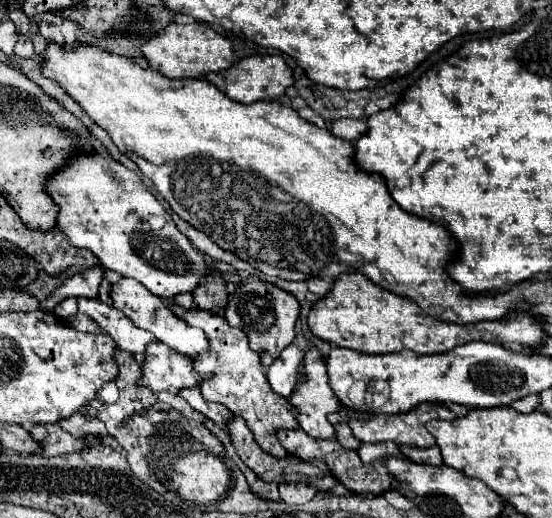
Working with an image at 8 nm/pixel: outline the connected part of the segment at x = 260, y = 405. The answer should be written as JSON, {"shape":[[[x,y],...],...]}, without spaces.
{"shape":[[[169,303],[169,307],[177,317],[187,321],[191,327],[203,329],[211,343],[209,353],[203,353],[201,357],[193,359],[197,365],[197,371],[203,377],[207,377],[205,385],[201,385],[203,397],[207,401],[217,401],[217,403],[225,405],[227,409],[231,409],[233,415],[245,419],[251,433],[255,435],[255,441],[261,445],[261,449],[265,453],[269,453],[277,459],[287,457],[287,451],[281,447],[281,443],[277,439],[277,431],[279,429],[299,429],[297,409],[293,409],[293,405],[285,397],[273,393],[273,389],[267,383],[267,377],[265,377],[265,371],[263,371],[263,365],[261,365],[257,353],[249,349],[245,333],[241,329],[229,327],[229,323],[225,321],[223,315],[205,313],[199,309],[185,311],[183,307],[175,307],[171,303]]]}

